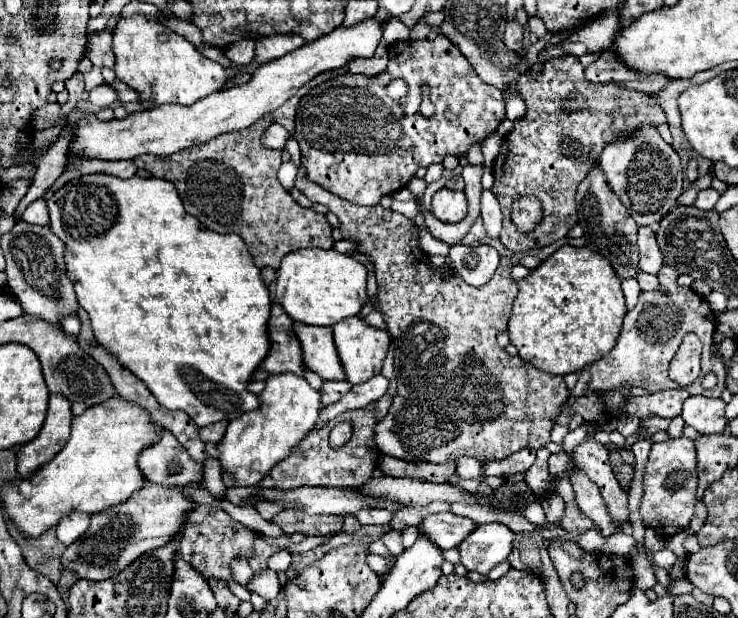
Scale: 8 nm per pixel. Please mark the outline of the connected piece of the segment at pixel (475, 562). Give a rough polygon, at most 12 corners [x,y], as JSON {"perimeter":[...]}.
{"perimeter":[[478,524],[458,546],[466,570],[488,574],[512,550],[504,524]]}

